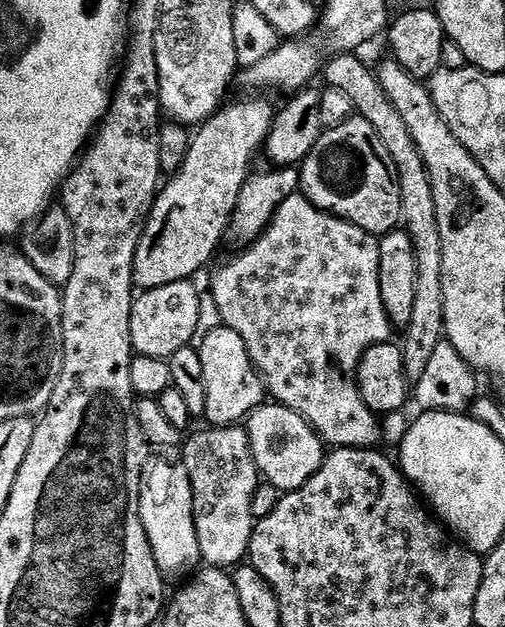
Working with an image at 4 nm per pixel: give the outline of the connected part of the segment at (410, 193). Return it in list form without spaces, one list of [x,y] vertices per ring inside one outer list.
[[[340,53],[334,55],[325,68],[325,83],[330,89],[337,90],[347,96],[352,111],[372,130],[380,147],[389,154],[392,169],[395,171],[397,183],[400,219],[404,229],[414,241],[432,235],[431,225],[434,223],[434,212],[431,198],[431,185],[427,178],[427,170],[420,158],[407,125],[399,111],[388,100],[381,88],[376,75],[365,68],[356,55]]]

